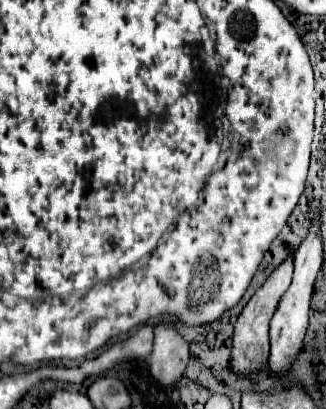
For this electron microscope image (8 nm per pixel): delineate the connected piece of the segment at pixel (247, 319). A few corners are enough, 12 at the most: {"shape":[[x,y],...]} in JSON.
{"shape":[[285,260],[235,324],[231,368],[253,378],[269,356],[269,322],[291,284]]}

